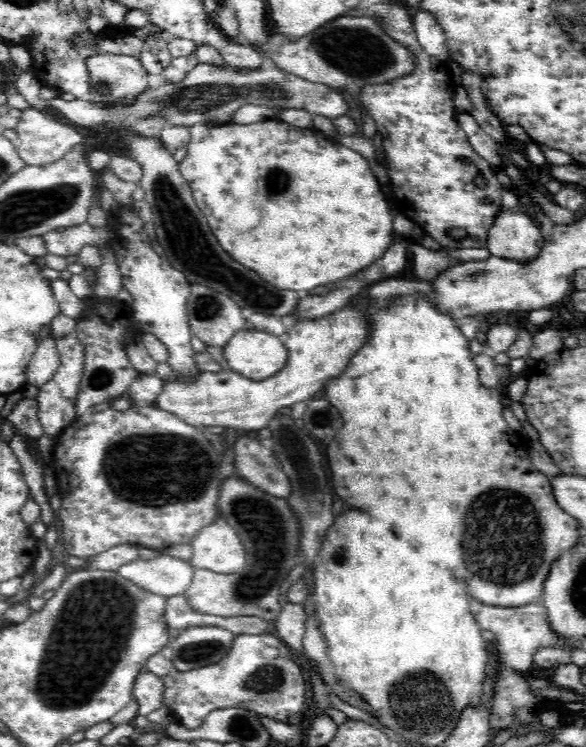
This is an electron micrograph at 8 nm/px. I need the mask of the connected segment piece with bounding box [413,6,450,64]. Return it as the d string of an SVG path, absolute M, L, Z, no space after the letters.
M418 6L413 14L413 25L421 49L432 59L446 64L450 53L446 44L446 35L436 19Z

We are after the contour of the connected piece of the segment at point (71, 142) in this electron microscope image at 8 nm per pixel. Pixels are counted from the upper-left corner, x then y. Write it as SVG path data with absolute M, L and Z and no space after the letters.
M32 107L21 111L15 131L20 138L18 154L27 165L47 165L61 159L69 150L81 148L82 136L76 130L56 119L48 119L42 111Z

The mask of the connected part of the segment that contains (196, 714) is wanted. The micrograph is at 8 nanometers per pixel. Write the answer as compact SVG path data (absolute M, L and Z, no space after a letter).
M270 632L237 635L226 656L216 664L191 671L176 670L162 677L161 706L169 708L175 722L188 730L200 728L210 712L230 706L286 723L290 716L301 712L309 693L304 664L295 663L291 654L291 648Z

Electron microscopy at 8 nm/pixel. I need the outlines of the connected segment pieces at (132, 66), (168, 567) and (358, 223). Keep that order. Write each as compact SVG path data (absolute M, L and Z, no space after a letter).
M94 54L86 58L86 68L90 77L90 92L88 99L94 104L103 106L114 106L118 102L130 104L148 88L148 72L142 66L140 59L136 55L119 54Z
M161 554L154 559L136 558L122 564L116 571L138 586L168 598L188 590L195 570L189 561Z
M278 118L265 119L263 121L252 122L252 124L227 124L218 125L214 128L208 128L206 125L192 126L190 130L190 142L187 146L187 155L179 162L179 169L182 176L188 181L196 204L200 210L206 214L207 222L214 236L218 238L220 246L234 260L242 262L244 266L252 268L254 272L260 274L264 280L272 282L274 286L284 290L309 291L316 286L324 286L328 282L336 282L342 278L348 278L356 274L358 270L366 270L372 262L376 262L390 244L390 232L392 230L392 220L388 212L388 204L380 192L380 186L376 182L376 176L370 170L370 164L364 156L358 152L328 142L322 134L314 134L310 130L294 128L287 122Z

